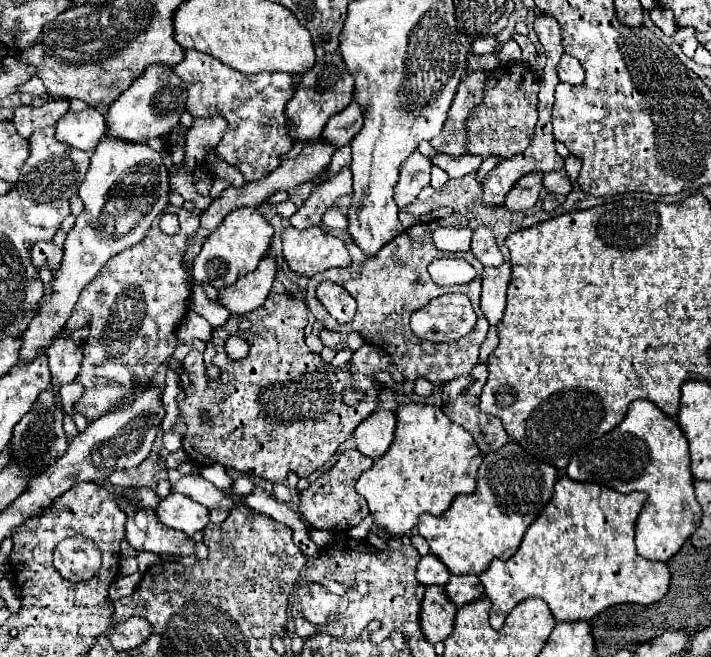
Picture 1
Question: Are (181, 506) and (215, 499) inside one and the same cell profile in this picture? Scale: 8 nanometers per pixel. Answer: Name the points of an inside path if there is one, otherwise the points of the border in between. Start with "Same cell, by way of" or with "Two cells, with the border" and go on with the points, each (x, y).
Two cells, with the border (170, 492), (182, 493), (184, 496), (190, 497), (193, 501), (196, 501), (197, 503), (204, 505), (205, 507), (207, 507), (207, 509), (210, 510)

